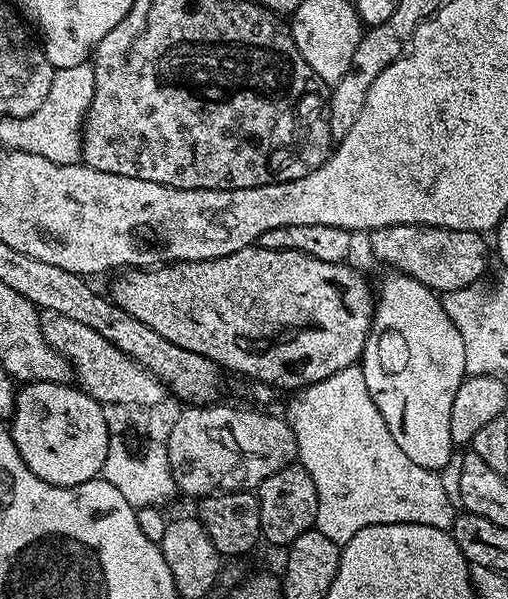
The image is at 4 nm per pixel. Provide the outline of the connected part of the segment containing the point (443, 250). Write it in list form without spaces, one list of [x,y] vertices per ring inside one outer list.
[[[393,225],[380,227],[369,234],[370,249],[378,261],[391,265],[391,270],[424,283],[435,293],[451,293],[477,285],[486,273],[486,237],[472,231],[452,231],[427,225]]]

